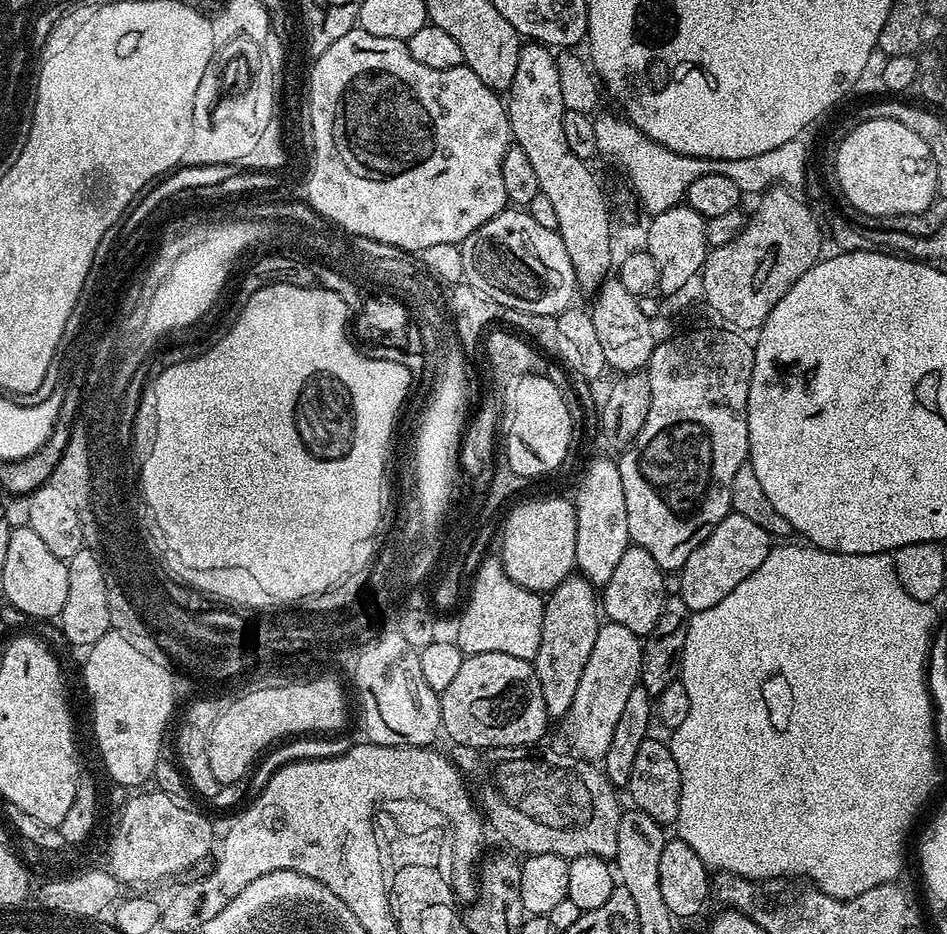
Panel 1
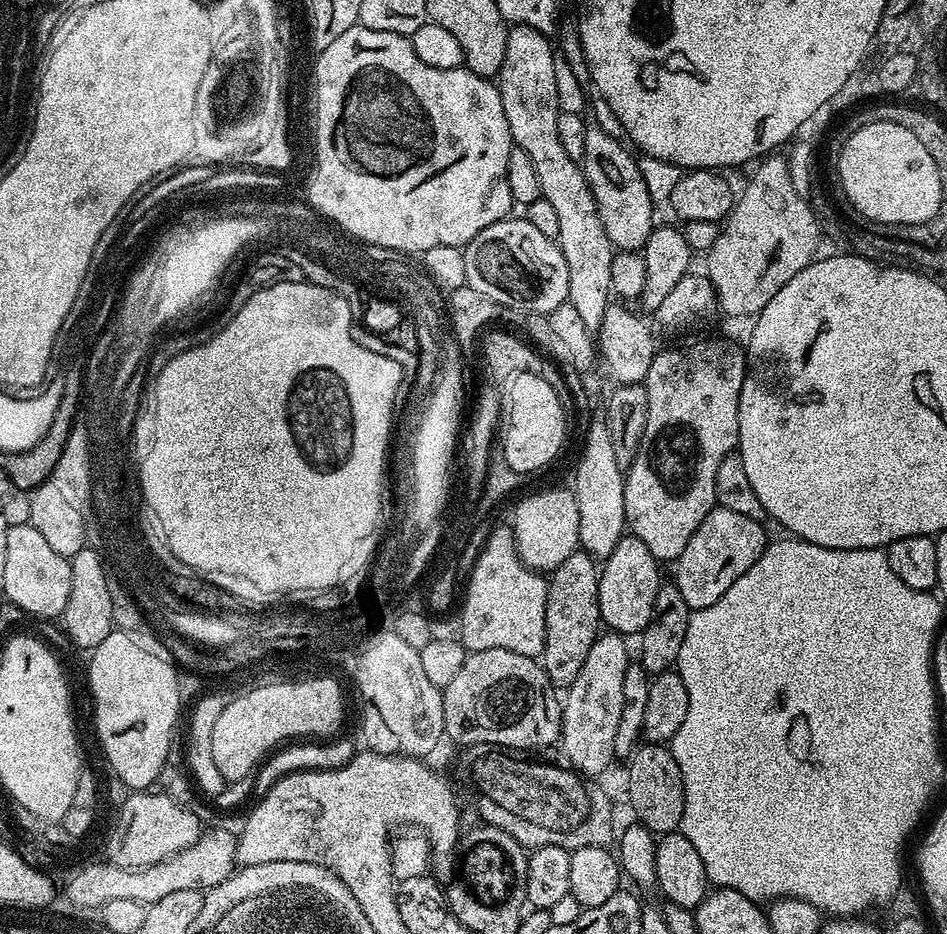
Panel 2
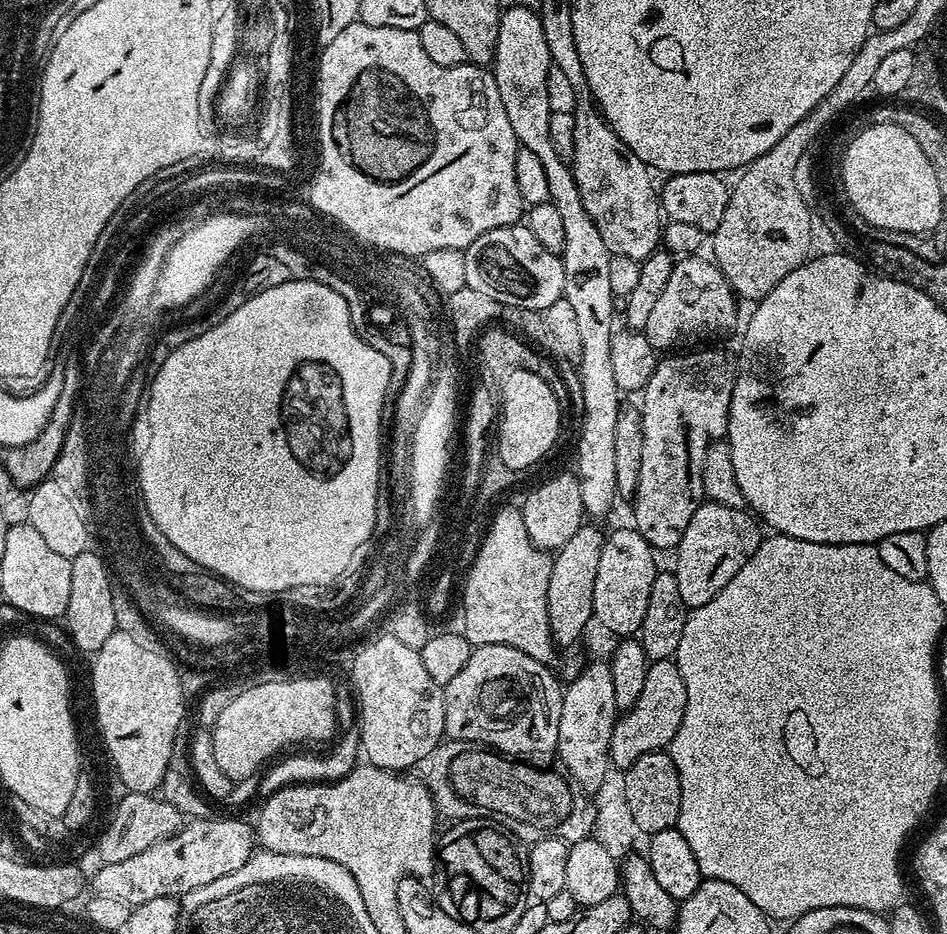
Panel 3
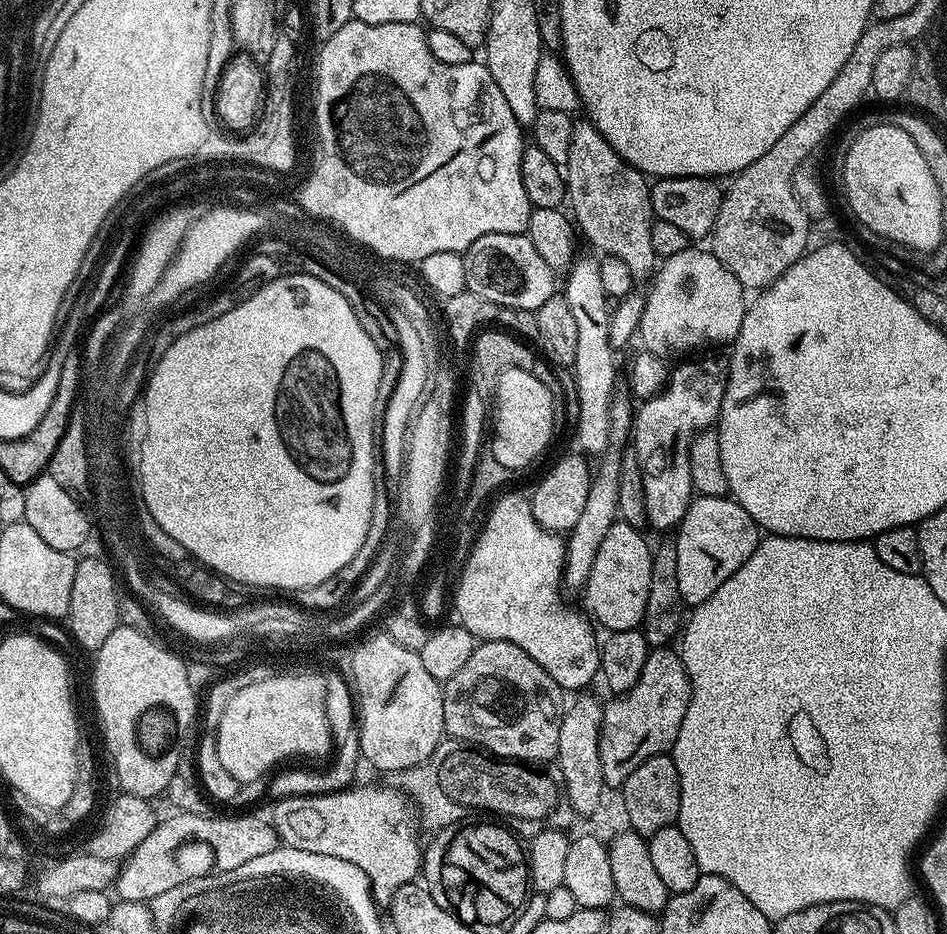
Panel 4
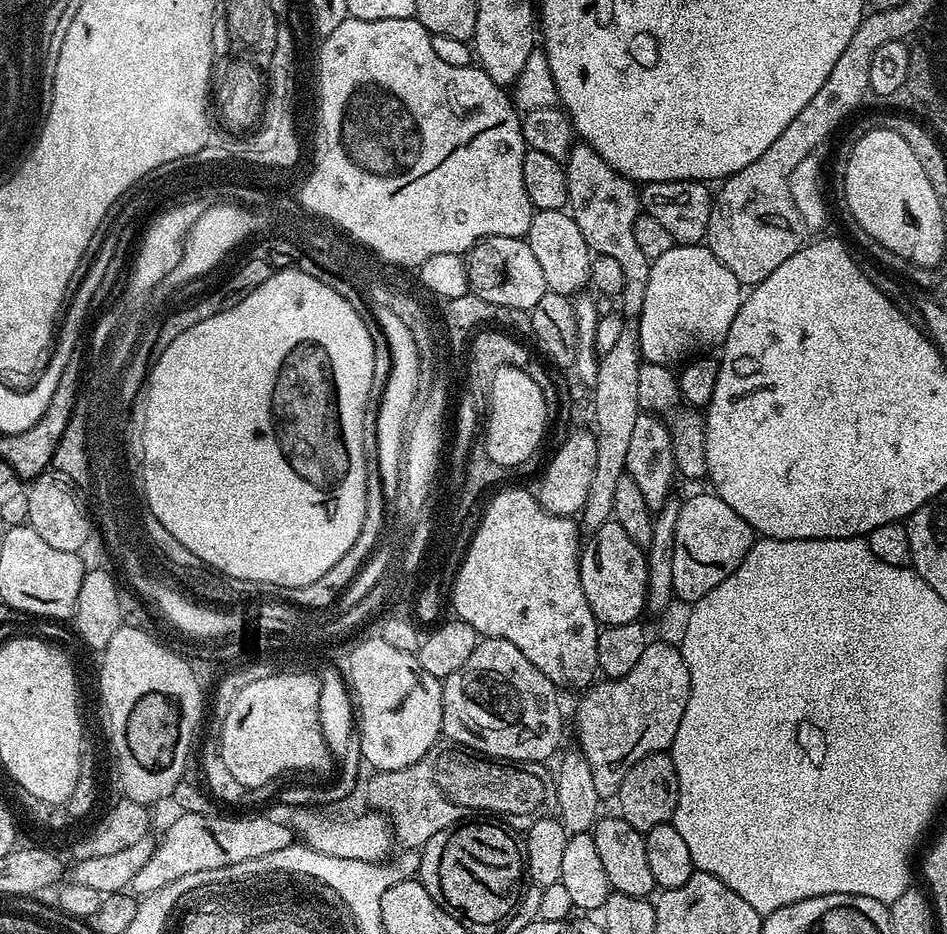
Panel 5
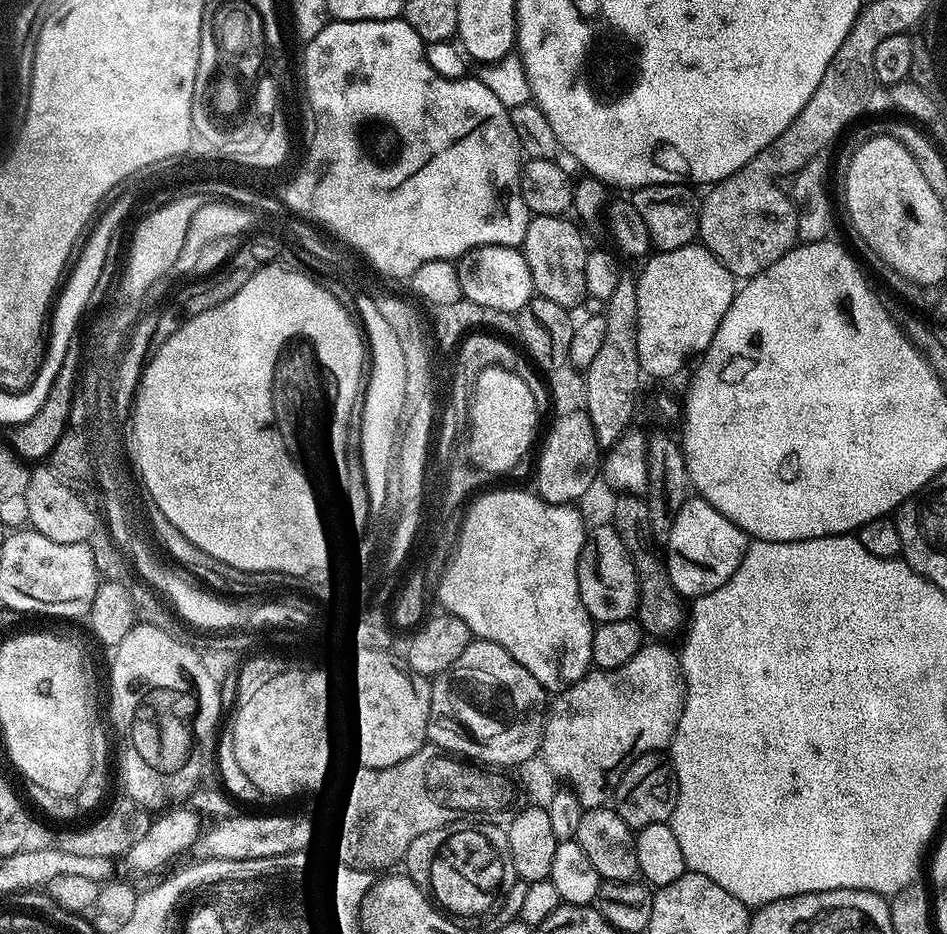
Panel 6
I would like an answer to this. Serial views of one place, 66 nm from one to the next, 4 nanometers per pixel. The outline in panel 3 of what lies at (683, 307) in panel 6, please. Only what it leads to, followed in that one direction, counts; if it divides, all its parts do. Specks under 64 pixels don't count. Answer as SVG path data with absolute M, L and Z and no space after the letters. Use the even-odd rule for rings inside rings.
M700 254L685 256L673 263L670 278L666 278L666 286L662 286L662 294L658 294L654 310L650 310L650 319L642 331L657 353L715 341L712 340L715 336L730 331L736 324L736 292L719 266L711 259L703 260L702 257Z

